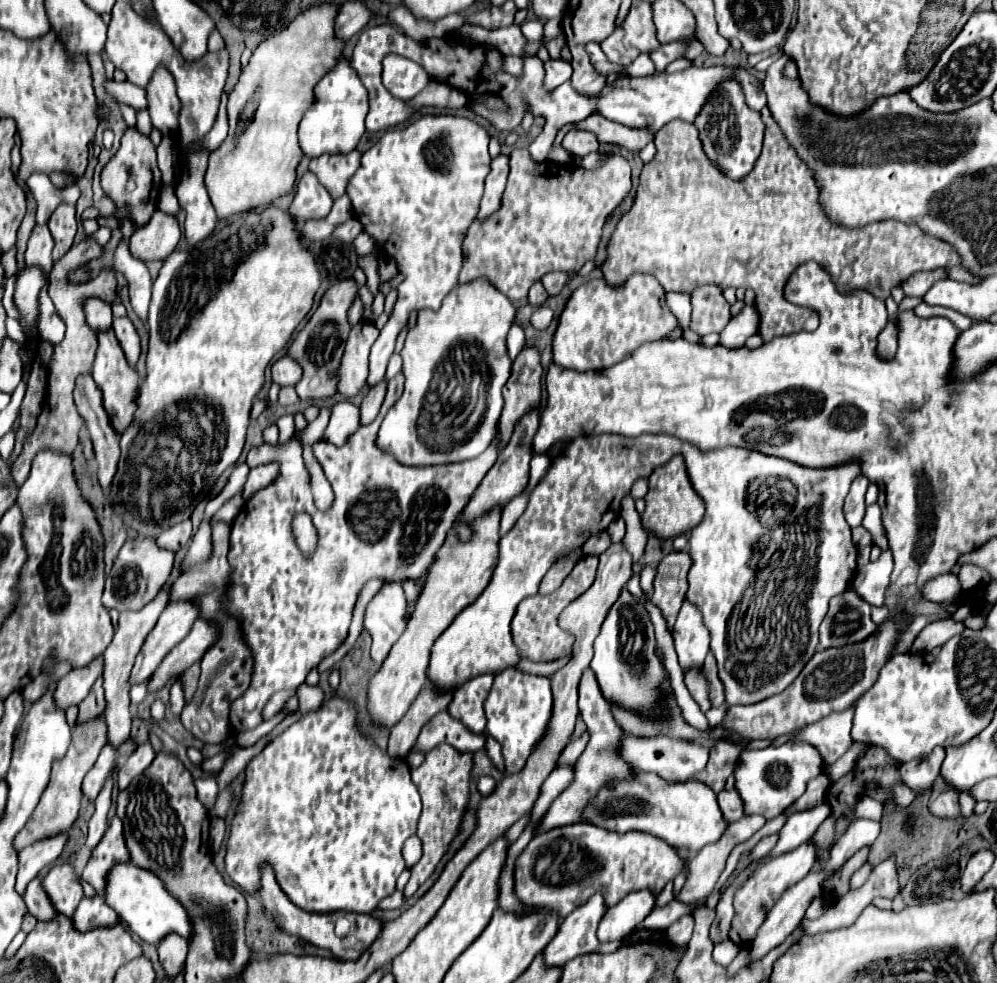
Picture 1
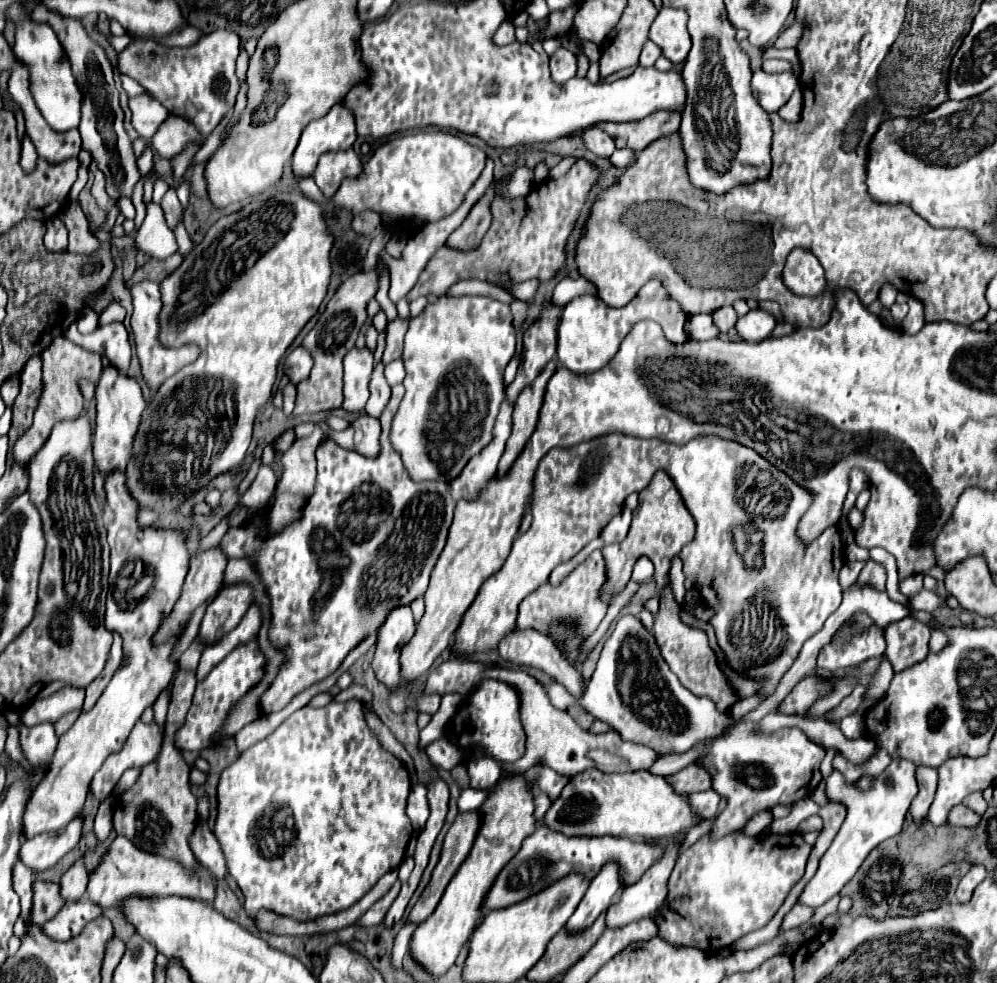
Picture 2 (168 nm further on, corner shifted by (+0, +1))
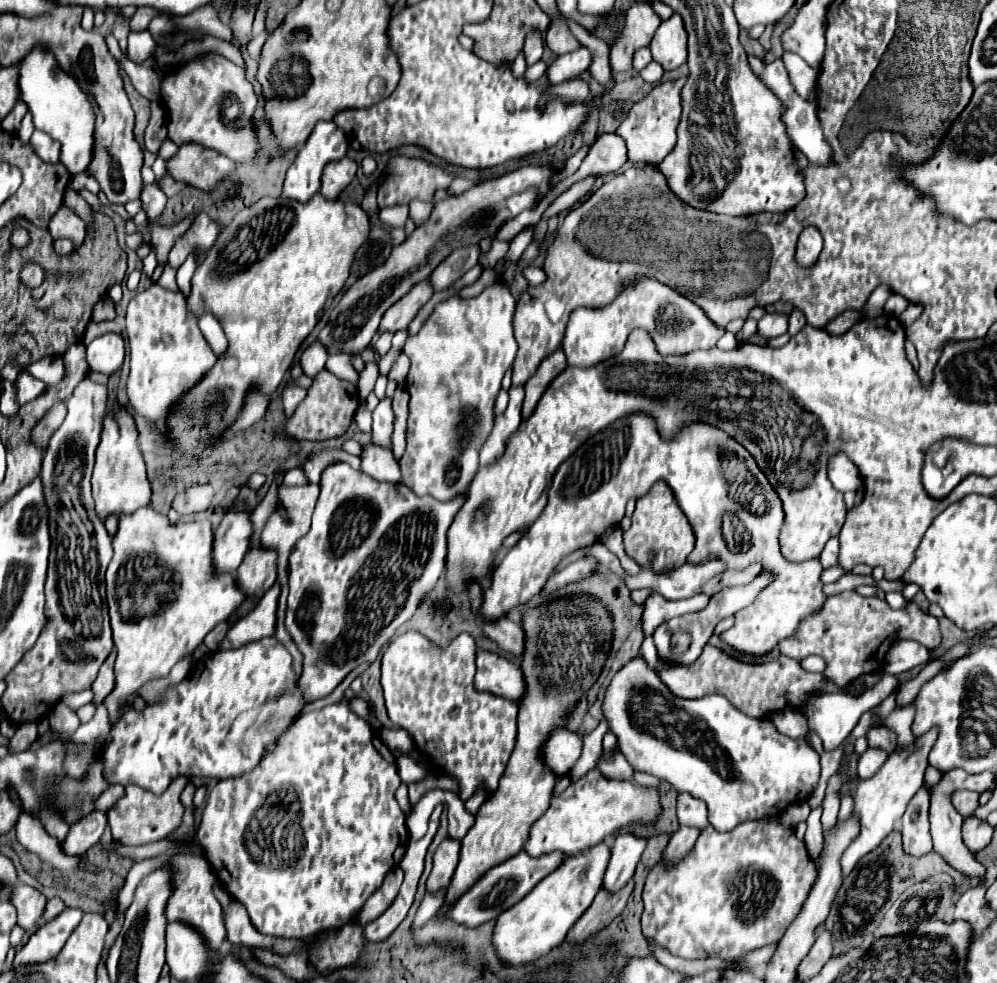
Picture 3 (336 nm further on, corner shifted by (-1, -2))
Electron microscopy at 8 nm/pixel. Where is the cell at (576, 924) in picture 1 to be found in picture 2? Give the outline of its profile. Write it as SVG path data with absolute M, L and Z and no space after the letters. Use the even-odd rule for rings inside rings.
M609 860L609 864L605 864L601 868L601 872L591 880L591 886L585 894L585 898L581 900L581 904L577 906L575 914L569 918L567 922L567 930L577 932L577 930L585 930L589 928L595 918L607 910L607 906L611 904L615 892L619 892L621 888L621 880L619 880L619 868L615 860Z

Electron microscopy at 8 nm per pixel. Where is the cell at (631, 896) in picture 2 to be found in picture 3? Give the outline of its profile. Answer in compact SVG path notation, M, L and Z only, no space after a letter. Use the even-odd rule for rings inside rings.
M680 827L676 833L672 833L666 849L662 851L662 863L678 863L684 855L690 853L696 839L700 835L700 829L696 827Z

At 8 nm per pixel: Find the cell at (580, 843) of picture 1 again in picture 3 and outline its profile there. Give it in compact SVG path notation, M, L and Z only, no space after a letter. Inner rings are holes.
M520 851L518 855L510 857L508 861L492 867L470 891L466 891L450 907L448 917L454 919L454 921L458 921L458 923L464 923L468 927L476 927L476 925L482 925L484 921L496 919L502 911L510 909L520 899L524 899L544 877L548 877L552 871L556 871L562 865L564 859L566 859L566 855L560 853L560 851L552 851L552 853L540 855L540 857L532 857L526 851Z

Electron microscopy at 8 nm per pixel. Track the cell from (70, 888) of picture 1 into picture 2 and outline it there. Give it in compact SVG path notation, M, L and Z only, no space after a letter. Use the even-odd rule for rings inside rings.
M37 882L33 884L33 916L31 924L41 926L49 922L65 904L63 898L59 896L59 884L55 882Z

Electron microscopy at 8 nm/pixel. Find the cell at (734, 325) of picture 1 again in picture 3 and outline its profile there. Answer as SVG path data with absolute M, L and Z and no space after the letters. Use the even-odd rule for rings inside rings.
M766 313L758 321L758 335L764 339L778 337L778 335L786 333L786 329L788 329L788 317L782 313Z

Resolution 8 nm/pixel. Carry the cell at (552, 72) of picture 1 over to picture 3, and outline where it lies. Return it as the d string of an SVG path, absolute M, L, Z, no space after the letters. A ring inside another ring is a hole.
M580 47L578 51L560 55L560 57L546 69L546 75L548 75L548 79L550 79L552 85L558 85L558 83L564 83L564 81L570 81L570 79L582 75L582 73L588 69L590 61L592 61L590 51L588 51L586 47Z

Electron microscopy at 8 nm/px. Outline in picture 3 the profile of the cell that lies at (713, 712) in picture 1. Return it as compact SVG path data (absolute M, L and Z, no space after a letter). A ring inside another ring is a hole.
M784 709L784 711L780 711L778 731L786 733L786 735L790 735L790 737L806 737L806 733L808 733L806 717L804 717L800 711Z

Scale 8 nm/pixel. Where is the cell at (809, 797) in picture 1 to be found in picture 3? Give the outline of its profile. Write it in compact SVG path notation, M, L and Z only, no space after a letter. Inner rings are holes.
M884 675L874 687L866 689L864 693L860 693L856 697L848 695L848 693L842 693L842 691L840 693L832 693L832 695L818 695L818 697L814 695L810 701L806 701L802 705L802 713L808 719L808 727L814 729L820 735L820 739L824 743L824 751L832 751L850 735L850 731L856 727L860 715L864 711L876 707L884 697L888 697L896 689L896 685L898 685L898 681L892 675Z

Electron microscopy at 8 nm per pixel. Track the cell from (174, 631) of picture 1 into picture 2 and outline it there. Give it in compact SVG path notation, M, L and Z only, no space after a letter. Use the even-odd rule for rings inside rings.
M219 546L203 550L191 560L191 568L183 584L183 594L177 600L169 620L161 624L155 640L163 642L169 636L173 636L193 616L197 606L201 606L207 598L217 594L225 574L225 564L227 556L225 552L221 552Z

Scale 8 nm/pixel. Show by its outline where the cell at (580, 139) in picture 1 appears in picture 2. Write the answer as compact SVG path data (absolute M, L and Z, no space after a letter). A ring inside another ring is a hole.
M597 126L585 130L583 140L585 140L587 148L589 148L595 156L599 156L599 158L609 158L609 156L613 154L613 150L615 150L613 138L611 138L607 132L603 132L601 128L597 128Z

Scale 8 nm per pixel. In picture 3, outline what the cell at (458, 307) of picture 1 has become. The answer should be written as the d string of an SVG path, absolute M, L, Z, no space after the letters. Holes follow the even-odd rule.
M496 283L484 289L478 297L472 299L450 297L438 303L432 315L422 325L422 329L416 335L408 337L404 345L404 353L412 363L410 373L406 377L406 389L410 393L410 413L408 413L408 431L406 431L408 445L400 459L400 469L402 469L402 481L410 485L416 491L416 495L432 495L440 501L448 501L454 495L464 493L472 477L476 475L478 451L484 445L494 425L494 401L498 397L502 377L506 369L512 365L518 351L518 343L514 339L514 327L512 327L514 309L516 309L516 299L508 291L508 287ZM468 414L474 417L473 425L467 424L464 420ZM460 423L466 424L461 436L469 435L468 442L464 446L460 445ZM450 463L462 467L454 483L446 483L446 467L450 467Z

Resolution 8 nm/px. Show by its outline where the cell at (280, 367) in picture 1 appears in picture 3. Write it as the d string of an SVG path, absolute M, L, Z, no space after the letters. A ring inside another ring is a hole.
M314 341L314 343L302 353L302 357L300 357L300 365L302 365L304 375L308 375L308 377L316 377L318 371L324 369L326 357L328 357L328 353L326 353L324 345L318 343L318 341Z

